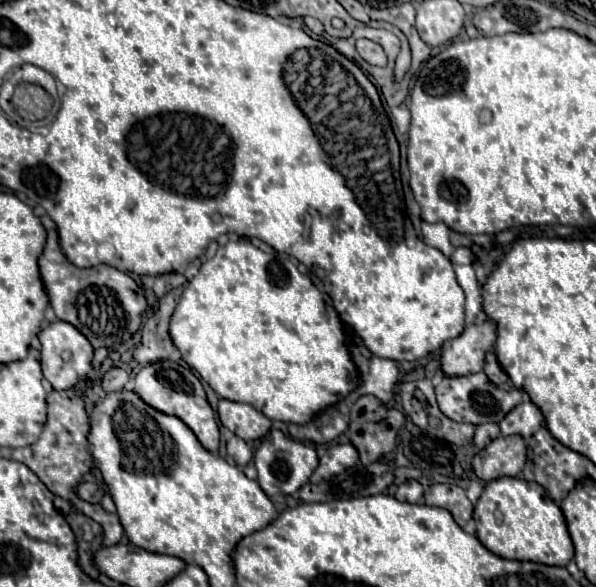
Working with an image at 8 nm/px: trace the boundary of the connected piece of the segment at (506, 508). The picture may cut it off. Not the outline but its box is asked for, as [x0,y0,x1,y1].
[474,478,573,566]

